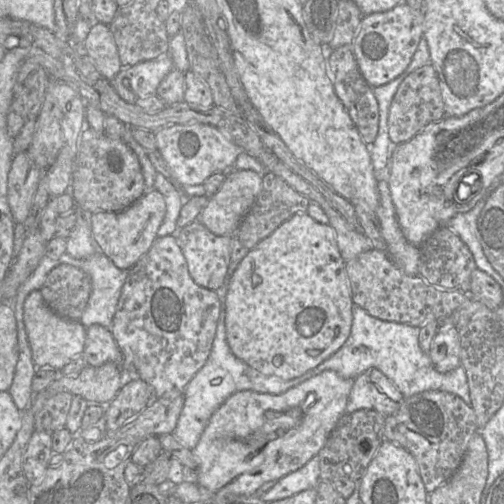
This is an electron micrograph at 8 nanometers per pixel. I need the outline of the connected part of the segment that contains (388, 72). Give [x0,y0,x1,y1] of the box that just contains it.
[351,1,424,88]

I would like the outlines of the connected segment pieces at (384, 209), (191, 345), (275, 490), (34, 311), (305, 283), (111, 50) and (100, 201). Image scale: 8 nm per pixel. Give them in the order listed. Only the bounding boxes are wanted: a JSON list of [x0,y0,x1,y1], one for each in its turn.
[[376,181,420,275],[110,235,219,398],[261,455,319,502],[23,290,86,372],[224,212,353,380],[84,23,122,81],[70,127,145,214]]

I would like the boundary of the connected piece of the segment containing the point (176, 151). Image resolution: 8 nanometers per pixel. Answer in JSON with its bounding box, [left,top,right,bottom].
[155,125,243,196]

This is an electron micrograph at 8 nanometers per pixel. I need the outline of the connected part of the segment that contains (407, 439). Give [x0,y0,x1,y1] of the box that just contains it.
[384,390,477,494]

